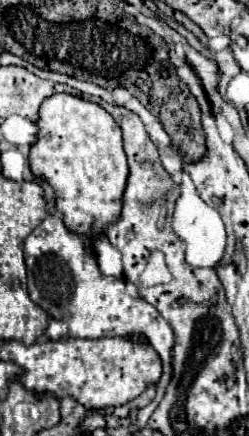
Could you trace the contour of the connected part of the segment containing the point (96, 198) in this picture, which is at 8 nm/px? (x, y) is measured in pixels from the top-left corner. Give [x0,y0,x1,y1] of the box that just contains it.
[30,94,128,244]

